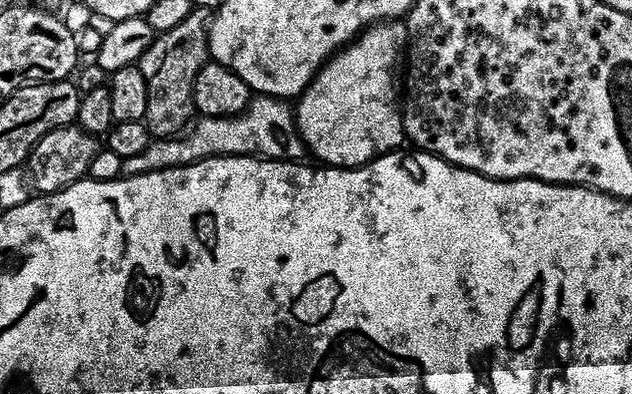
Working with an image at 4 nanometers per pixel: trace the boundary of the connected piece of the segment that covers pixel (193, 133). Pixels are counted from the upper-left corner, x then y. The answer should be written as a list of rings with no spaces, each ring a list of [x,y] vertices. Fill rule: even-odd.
[[[253,95],[248,109],[236,116],[210,118],[200,116],[179,138],[156,138],[148,143],[142,154],[122,161],[125,176],[153,172],[163,168],[180,168],[183,164],[193,164],[207,156],[254,156],[270,160],[295,160],[305,155],[304,140],[296,132],[294,108],[287,99],[275,96]]]

